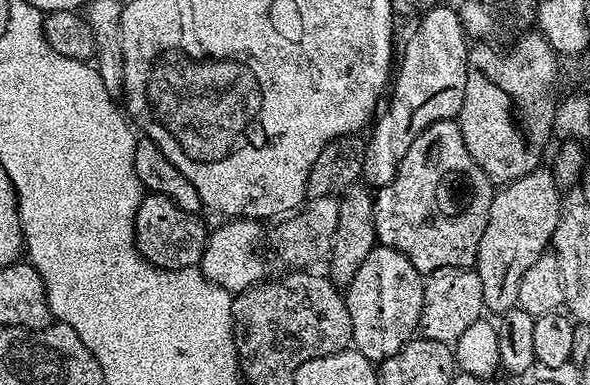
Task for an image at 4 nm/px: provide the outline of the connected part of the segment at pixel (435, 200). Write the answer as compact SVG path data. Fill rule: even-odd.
M458 120L433 123L413 139L413 147L405 151L395 178L374 194L378 244L401 251L424 275L445 269L470 270L496 192L496 186L469 155Z

